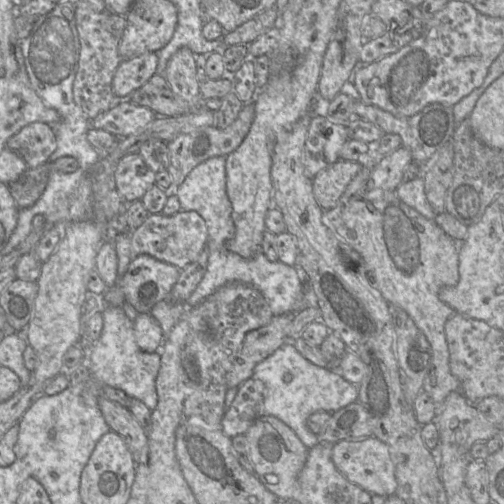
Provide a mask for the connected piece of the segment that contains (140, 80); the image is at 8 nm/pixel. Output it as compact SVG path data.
M155 52L122 60L112 80L112 90L117 100L128 100L133 91L143 86L156 74L157 65L158 56Z

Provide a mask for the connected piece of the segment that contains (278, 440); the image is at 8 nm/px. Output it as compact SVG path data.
M259 416L245 433L254 474L278 499L293 499L297 477L308 456L305 445L293 430L274 416Z

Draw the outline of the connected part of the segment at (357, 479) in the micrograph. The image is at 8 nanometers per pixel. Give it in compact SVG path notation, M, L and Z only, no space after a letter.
M375 437L340 440L333 444L332 461L347 480L370 494L384 497L395 495L397 481L395 466L390 458L389 447Z

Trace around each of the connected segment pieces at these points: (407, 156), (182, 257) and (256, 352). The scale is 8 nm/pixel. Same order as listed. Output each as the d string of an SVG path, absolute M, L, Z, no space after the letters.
M403 146L384 156L371 172L368 189L395 191L403 182L404 171L412 161L411 152Z
M180 210L171 216L149 214L141 226L130 231L130 239L134 256L150 255L182 270L195 261L206 247L208 229L205 220L197 212Z
M294 314L274 315L267 325L246 334L240 353L226 377L228 389L238 388L250 379L255 366L288 341L288 326Z

